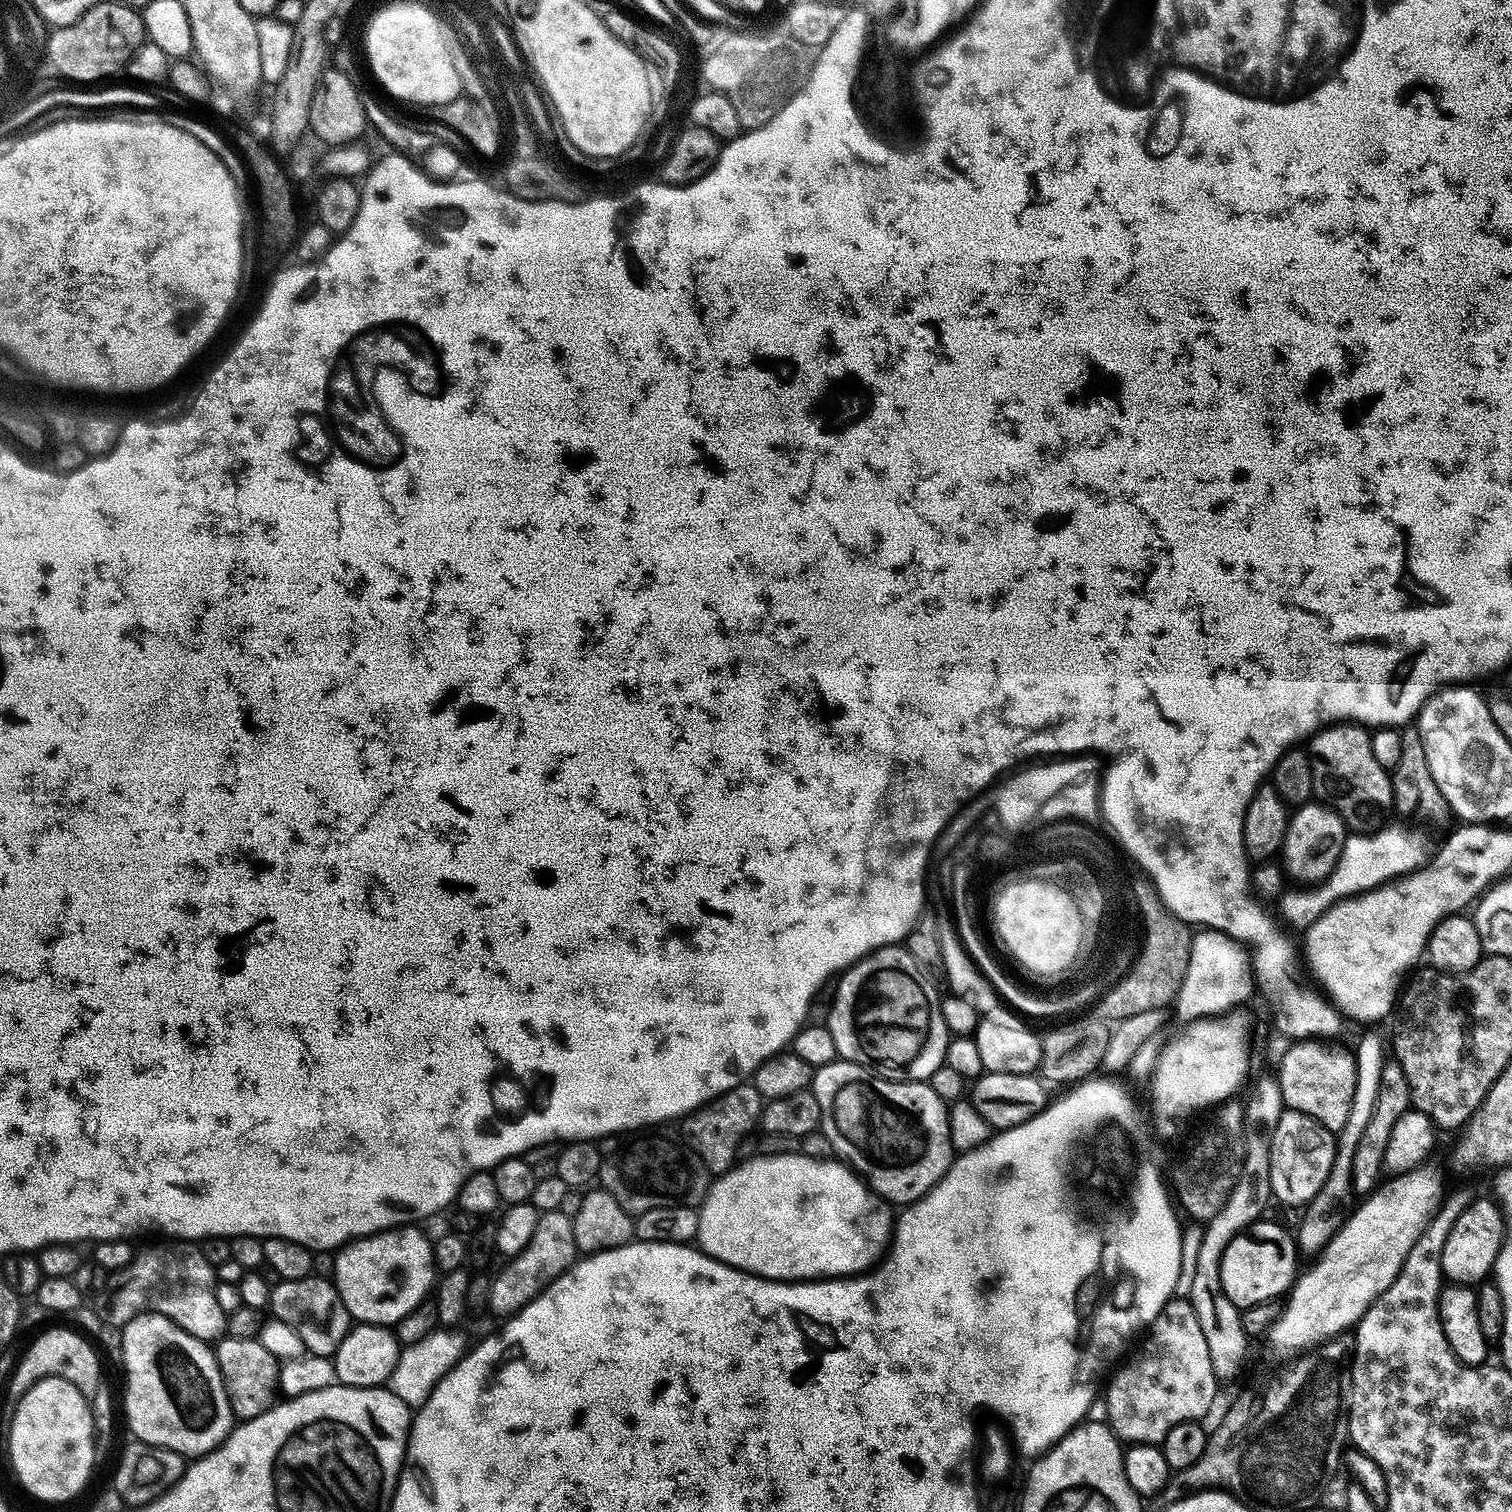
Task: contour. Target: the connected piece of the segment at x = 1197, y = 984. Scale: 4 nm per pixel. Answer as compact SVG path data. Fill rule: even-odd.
M1202 928L1197 932L1191 937L1186 974L1174 1001L1175 1017L1184 1024L1223 1014L1248 999L1256 988L1251 953L1242 942L1222 931Z

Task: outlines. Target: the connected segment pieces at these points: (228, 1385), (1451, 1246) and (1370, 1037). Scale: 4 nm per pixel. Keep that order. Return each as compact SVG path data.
M225 1335L214 1348L226 1398L230 1402L230 1410L233 1417L240 1422L258 1418L278 1400L280 1364L275 1354L266 1345L260 1343L259 1339L243 1340Z
M1473 1199L1468 1211L1462 1214L1462 1218L1458 1218L1458 1222L1454 1222L1454 1230L1446 1234L1446 1244L1442 1246L1440 1255L1440 1271L1445 1281L1476 1286L1495 1265L1496 1255L1504 1244L1504 1216L1499 1207L1489 1200Z
M1366 1034L1358 1042L1357 1048L1354 1048L1354 1055L1356 1058L1356 1080L1355 1080L1355 1092L1353 1101L1350 1104L1349 1117L1346 1118L1346 1122L1340 1132L1336 1134L1336 1150L1334 1156L1334 1162L1330 1168L1330 1172L1327 1174L1327 1178L1322 1184L1318 1194L1313 1196L1308 1205L1305 1205L1303 1209L1302 1220L1296 1229L1294 1239L1297 1244L1297 1251L1301 1257L1309 1256L1309 1258L1319 1255L1321 1249L1328 1244L1330 1238L1336 1233L1348 1216L1348 1209L1353 1205L1354 1189L1352 1186L1352 1168L1353 1168L1353 1156L1354 1149L1358 1144L1362 1134L1365 1133L1366 1124L1370 1120L1370 1115L1373 1113L1374 1102L1377 1101L1377 1094L1380 1093L1380 1085L1383 1083L1384 1077L1382 1077L1382 1066L1384 1064L1384 1052L1386 1056L1386 1048L1382 1046L1381 1038L1376 1034Z

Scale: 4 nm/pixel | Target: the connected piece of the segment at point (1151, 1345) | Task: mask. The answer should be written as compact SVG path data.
M1173 1298L1162 1306L1158 1318L1147 1329L1148 1337L1144 1345L1129 1358L1128 1364L1121 1363L1111 1373L1108 1384L1108 1397L1104 1404L1108 1407L1106 1423L1113 1434L1125 1445L1154 1444L1163 1445L1166 1434L1174 1426L1182 1422L1203 1421L1204 1415L1212 1408L1216 1400L1218 1381L1214 1368L1210 1366L1210 1349L1206 1347L1206 1338L1202 1335L1202 1326L1198 1326L1198 1318L1194 1314L1194 1306L1187 1298Z

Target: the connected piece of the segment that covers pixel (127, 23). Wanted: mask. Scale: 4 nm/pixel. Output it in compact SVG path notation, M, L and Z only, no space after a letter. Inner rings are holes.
M126 2L96 3L88 13L69 28L56 28L52 35L52 59L56 72L68 80L100 80L103 76L123 73L133 56L146 43L145 18Z

